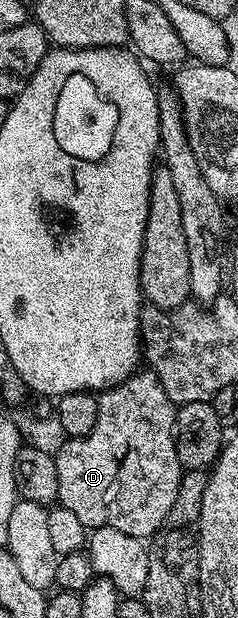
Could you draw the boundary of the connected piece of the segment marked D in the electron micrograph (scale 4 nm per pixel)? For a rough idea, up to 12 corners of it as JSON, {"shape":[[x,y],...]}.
{"shape":[[151,370],[98,396],[55,453],[85,529],[151,538],[182,469]]}

